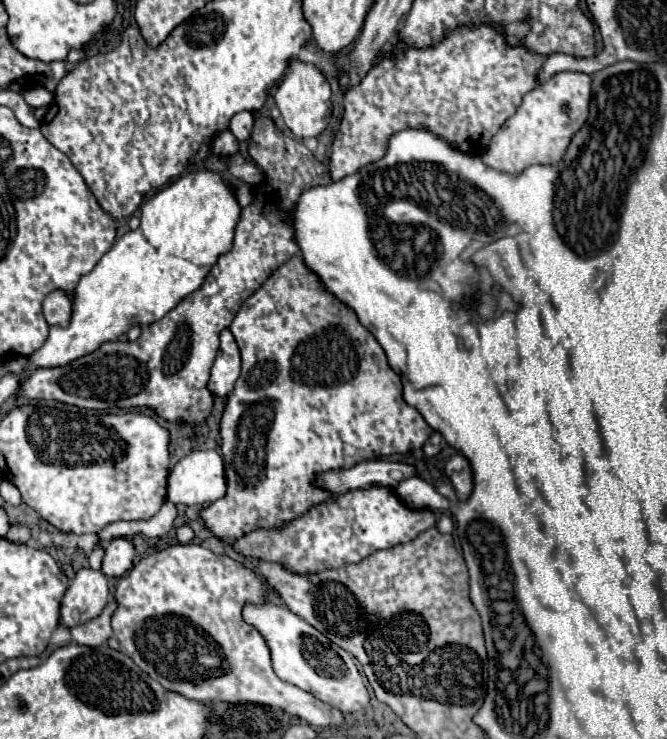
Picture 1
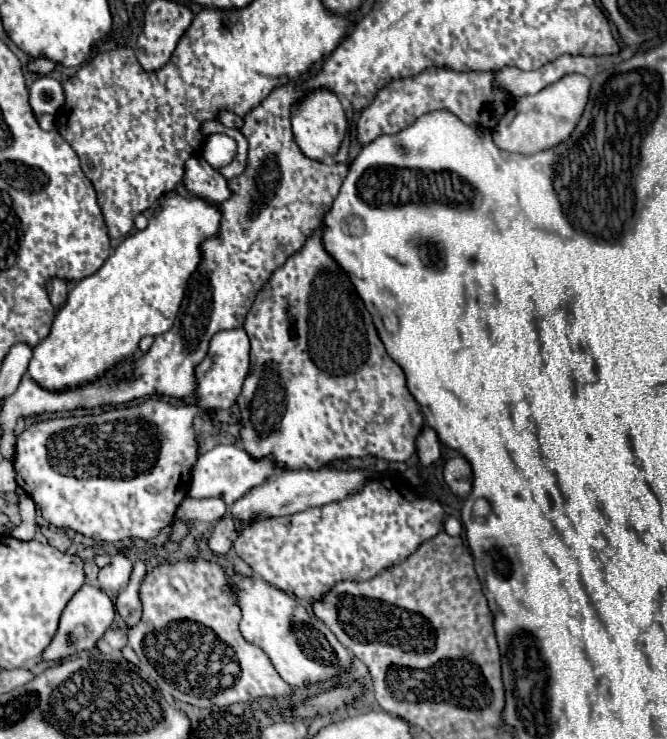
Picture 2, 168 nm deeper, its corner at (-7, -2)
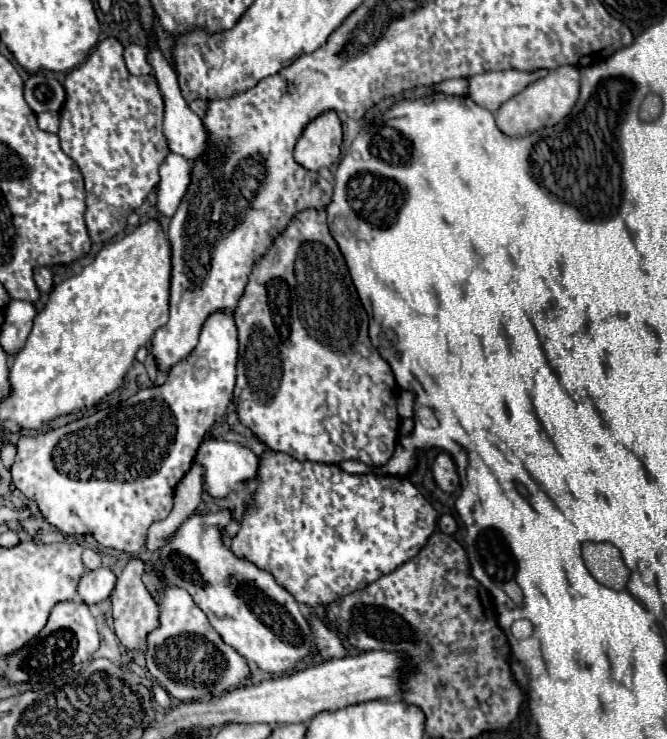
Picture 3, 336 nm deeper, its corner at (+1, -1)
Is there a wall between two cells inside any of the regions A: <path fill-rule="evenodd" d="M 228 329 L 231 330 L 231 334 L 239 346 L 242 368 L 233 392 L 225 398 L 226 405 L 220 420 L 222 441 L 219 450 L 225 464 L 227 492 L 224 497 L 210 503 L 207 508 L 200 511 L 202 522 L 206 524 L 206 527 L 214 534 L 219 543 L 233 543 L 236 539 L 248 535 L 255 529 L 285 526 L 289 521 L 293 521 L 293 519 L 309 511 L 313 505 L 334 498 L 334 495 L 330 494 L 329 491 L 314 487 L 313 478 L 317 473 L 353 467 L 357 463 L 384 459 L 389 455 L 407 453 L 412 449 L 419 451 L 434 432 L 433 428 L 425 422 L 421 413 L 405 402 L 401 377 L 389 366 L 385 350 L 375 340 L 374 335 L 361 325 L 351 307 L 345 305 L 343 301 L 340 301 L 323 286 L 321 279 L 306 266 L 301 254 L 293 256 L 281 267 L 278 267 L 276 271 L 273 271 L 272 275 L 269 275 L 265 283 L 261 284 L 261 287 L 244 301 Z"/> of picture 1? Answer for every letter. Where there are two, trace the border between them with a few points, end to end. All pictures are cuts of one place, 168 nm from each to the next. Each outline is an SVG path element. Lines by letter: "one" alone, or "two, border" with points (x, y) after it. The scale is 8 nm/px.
A: one

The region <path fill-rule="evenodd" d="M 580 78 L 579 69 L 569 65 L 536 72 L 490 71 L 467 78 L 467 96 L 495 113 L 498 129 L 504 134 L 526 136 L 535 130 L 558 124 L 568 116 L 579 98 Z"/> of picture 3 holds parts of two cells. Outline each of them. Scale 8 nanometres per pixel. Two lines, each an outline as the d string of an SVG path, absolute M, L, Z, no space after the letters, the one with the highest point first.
M563 65L549 70L500 106L495 113L498 129L508 136L526 136L535 130L558 124L578 101L580 78L579 69L575 66Z
M545 69L536 72L501 70L475 74L467 78L467 96L470 96L479 106L496 113L504 102L548 72Z

